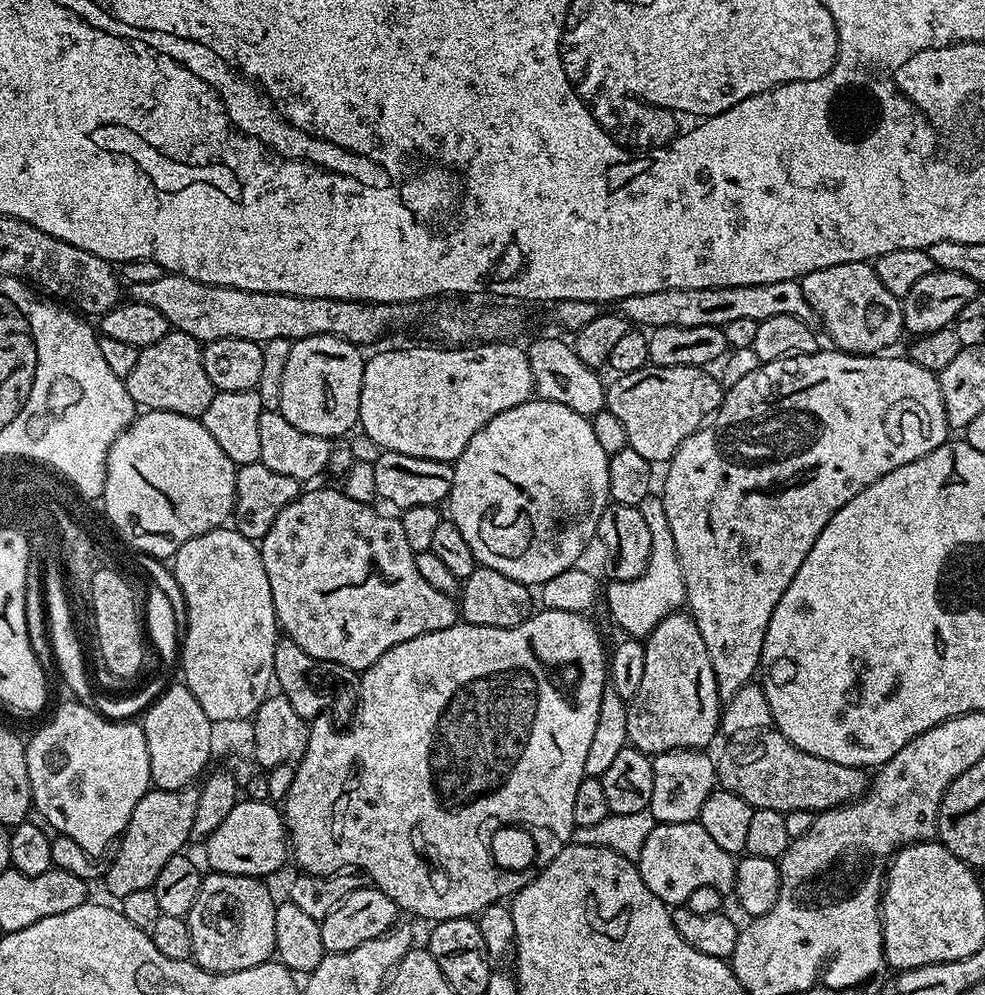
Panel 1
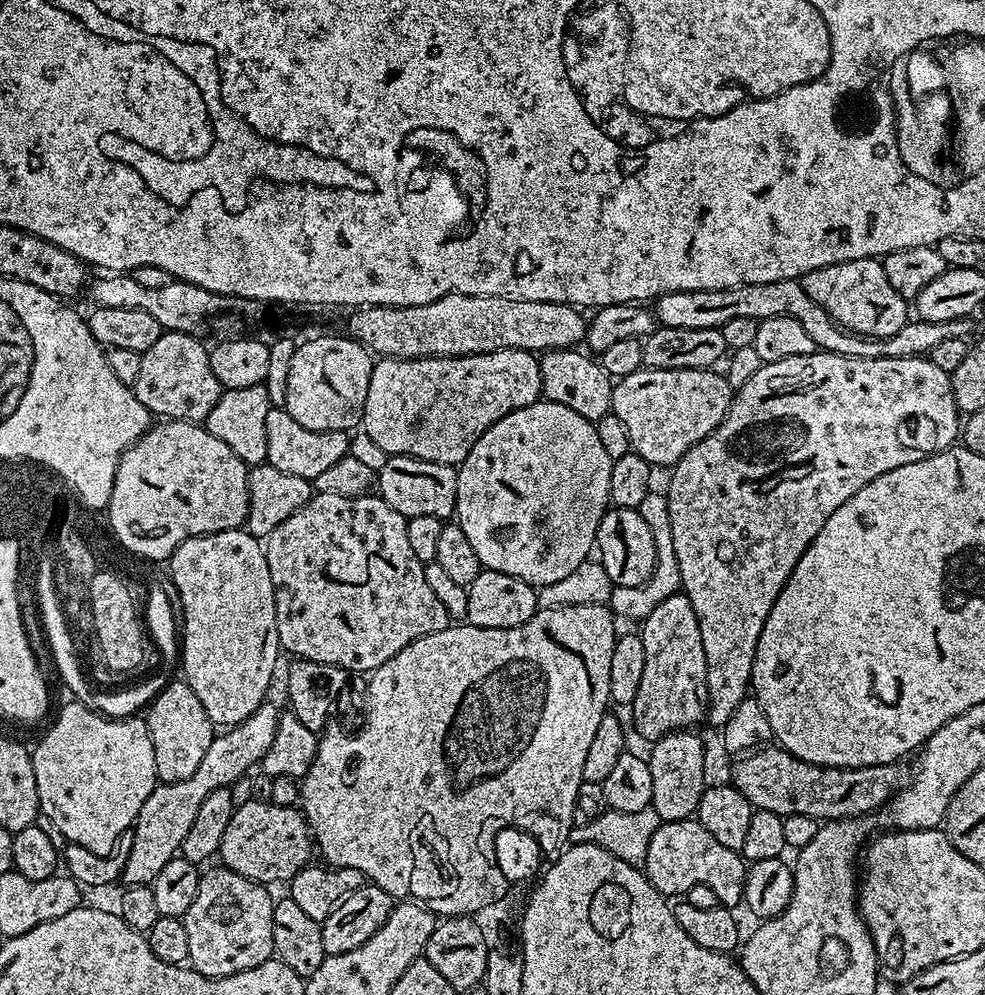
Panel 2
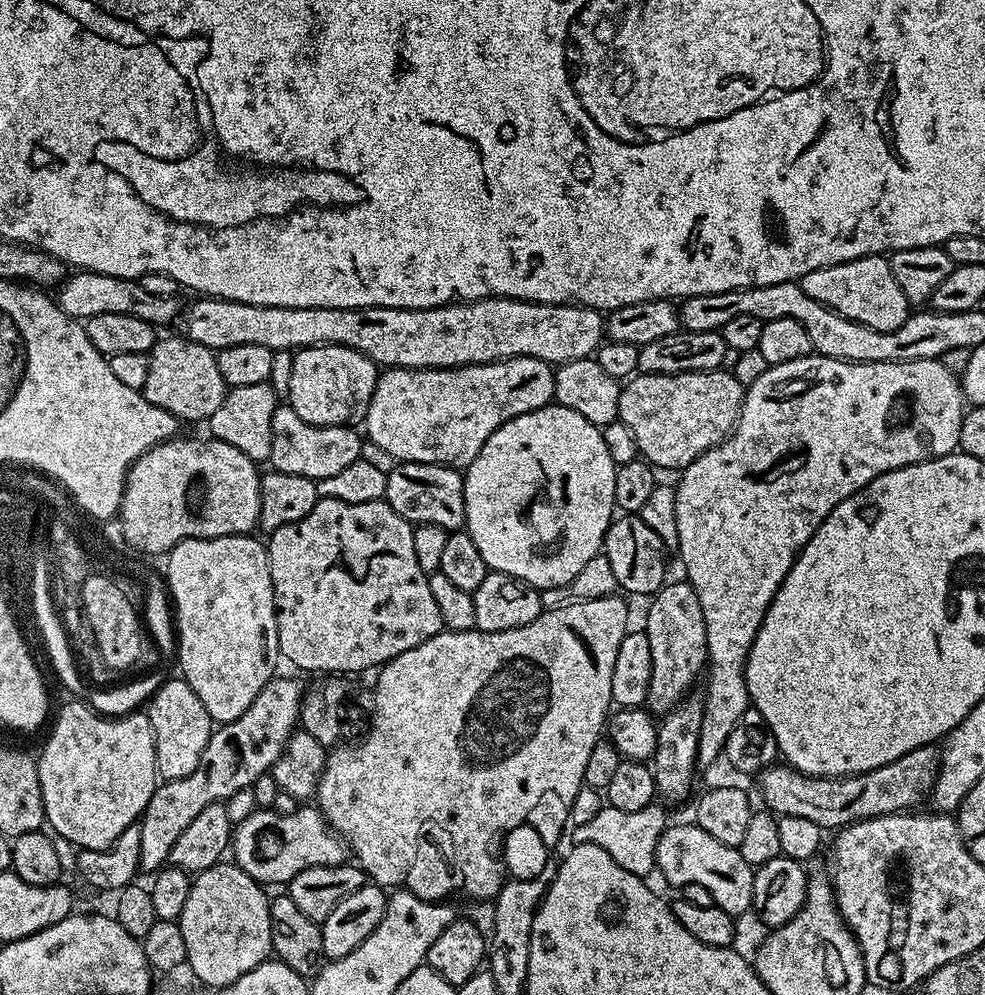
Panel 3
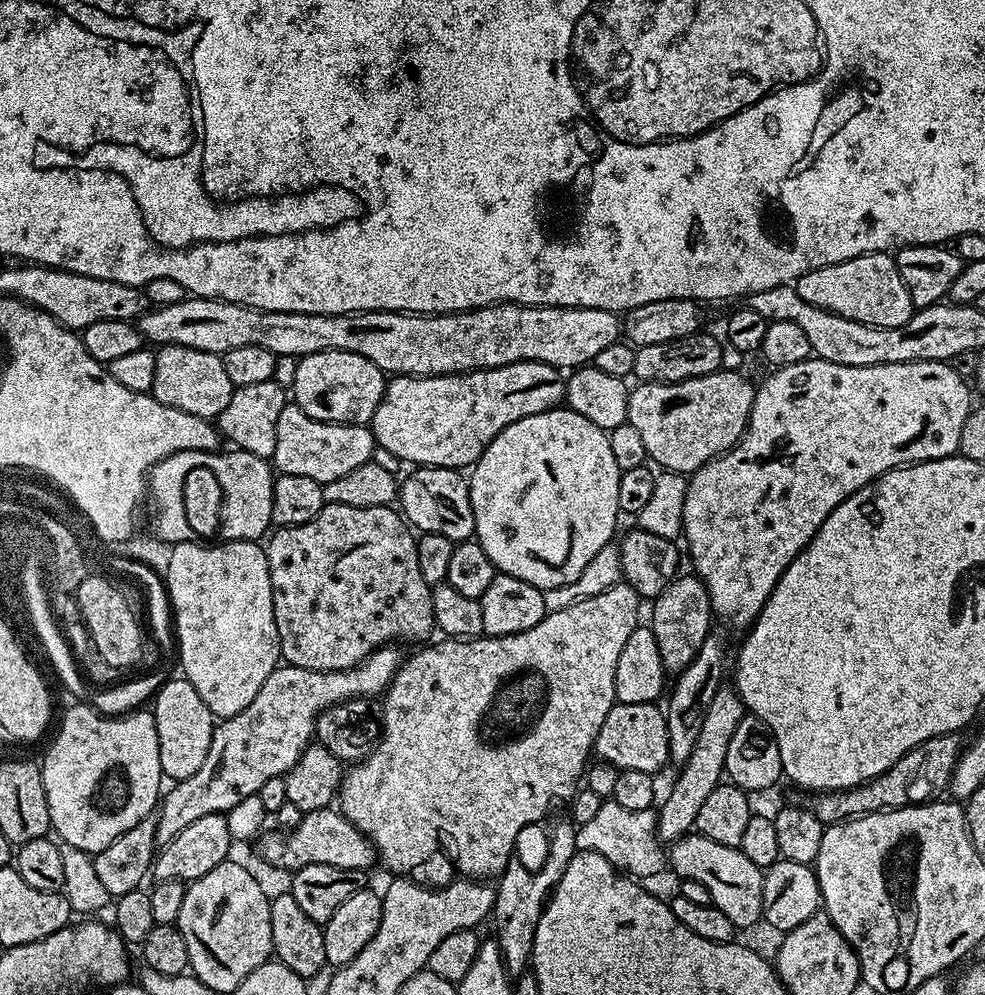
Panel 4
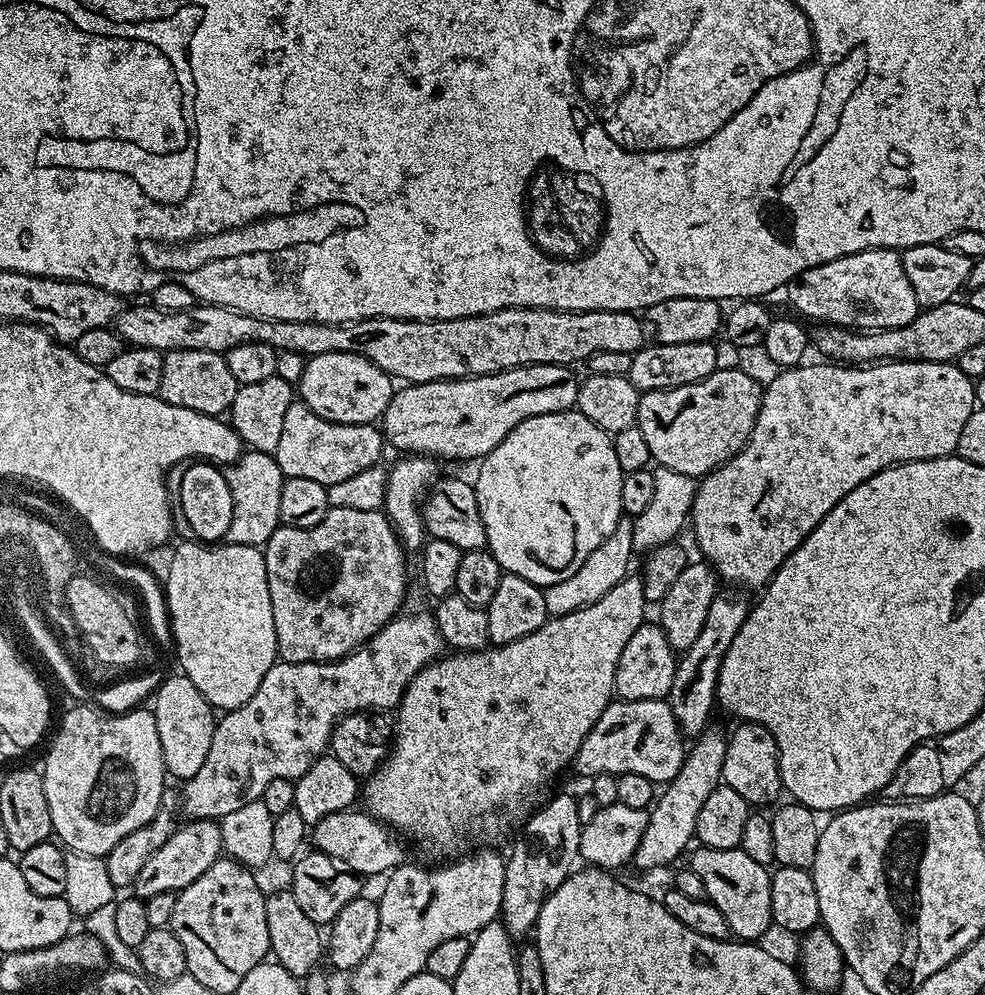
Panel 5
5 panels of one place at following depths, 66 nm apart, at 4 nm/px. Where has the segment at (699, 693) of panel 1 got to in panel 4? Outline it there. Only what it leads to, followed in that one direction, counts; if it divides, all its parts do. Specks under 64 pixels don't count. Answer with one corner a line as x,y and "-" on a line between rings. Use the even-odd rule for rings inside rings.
695,574
677,575
676,579
669,582
666,590
655,597
652,608
652,621
650,627
654,638
658,638
658,652
662,654
662,666
665,673
678,674
690,662
694,662
694,654
702,650
702,642
713,631
714,613
712,603
708,597
706,586

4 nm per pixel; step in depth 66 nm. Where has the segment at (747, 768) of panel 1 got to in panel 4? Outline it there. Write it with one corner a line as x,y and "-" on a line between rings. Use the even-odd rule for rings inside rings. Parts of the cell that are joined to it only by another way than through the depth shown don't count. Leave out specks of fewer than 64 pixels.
956,734
935,736
905,756
898,758
890,770
878,774
878,778
860,784
857,788
846,788
842,792
822,792
811,797
813,814
825,824
839,824
842,820
853,820
856,816
869,816
872,812
886,812
890,808
905,808
911,804
927,804
939,797
949,787
952,771
962,751
961,737

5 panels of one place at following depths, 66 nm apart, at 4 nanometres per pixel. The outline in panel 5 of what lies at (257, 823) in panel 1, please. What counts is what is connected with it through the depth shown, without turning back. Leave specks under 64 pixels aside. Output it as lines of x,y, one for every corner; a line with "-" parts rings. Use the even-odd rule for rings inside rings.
364,810
356,811
335,812
319,820
310,832
311,843
316,843
313,844
315,851
338,858
338,862
346,862
346,866
350,866
350,870
354,870
361,878
383,877
405,863
406,856
396,845
397,837
375,816
369,816

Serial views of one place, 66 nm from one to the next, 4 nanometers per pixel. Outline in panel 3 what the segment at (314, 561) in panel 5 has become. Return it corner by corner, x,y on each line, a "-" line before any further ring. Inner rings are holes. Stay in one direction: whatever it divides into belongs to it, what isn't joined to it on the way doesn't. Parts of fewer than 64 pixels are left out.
322,497
317,500
314,510
306,514
306,518
298,518
298,522
290,522
270,533
266,540
268,549
268,565
270,578
274,586
276,599
276,625
278,626
278,646
281,657
289,660
296,668
312,674
349,674
348,672
364,672
367,668
379,669
393,660
398,654
434,638
439,632
445,631
442,614
434,602
434,594
430,594
428,585
429,573
418,566
418,554
414,554
413,525
402,518
385,499
368,502
344,502
338,498

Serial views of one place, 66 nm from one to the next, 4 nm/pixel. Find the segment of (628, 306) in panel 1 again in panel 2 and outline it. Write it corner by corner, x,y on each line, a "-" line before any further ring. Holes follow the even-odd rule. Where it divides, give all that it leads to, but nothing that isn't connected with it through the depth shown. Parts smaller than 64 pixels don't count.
779,280
778,282
762,282
761,284
743,284
737,288
727,288
726,290
690,290
689,292
671,292
665,296
658,296
654,301
654,315
663,327
677,328
678,330
706,330
707,328
721,328
726,322
731,322
733,318
754,318
761,321
766,318
778,318
779,316
789,316
797,322
802,322
802,327
806,329
806,334
810,334
810,338
814,338
817,349
822,352
833,352
839,356
849,356
850,358
878,358
879,356
889,356
890,358
910,358
911,356
924,356
938,346
938,342
946,342
946,338
958,338
959,336
967,337
968,323
967,319
955,320
954,322
926,322
925,320
909,319
907,324
902,326
902,330
898,330
898,334
890,334
886,338
877,340
874,336
863,336
857,332
850,332
838,322
834,322
834,318
830,318
830,314
826,314
826,310
822,310
822,306
818,306
818,302
814,302
814,298
810,298
810,294
806,294
806,290
800,284
799,280

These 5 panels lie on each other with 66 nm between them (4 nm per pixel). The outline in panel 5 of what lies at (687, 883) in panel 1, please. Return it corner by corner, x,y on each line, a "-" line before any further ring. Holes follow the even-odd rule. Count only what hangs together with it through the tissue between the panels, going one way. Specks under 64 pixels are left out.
700,846
697,849
696,853
694,853
695,851
691,853
693,856
690,867
694,874
698,874
698,878
702,878
702,886
706,886
707,900
714,906
718,906
718,910
722,910
728,923
729,933
737,941
756,942
760,935
773,924
772,907
770,906
772,872
765,865
754,862
754,858
747,856
740,847
730,850
714,850

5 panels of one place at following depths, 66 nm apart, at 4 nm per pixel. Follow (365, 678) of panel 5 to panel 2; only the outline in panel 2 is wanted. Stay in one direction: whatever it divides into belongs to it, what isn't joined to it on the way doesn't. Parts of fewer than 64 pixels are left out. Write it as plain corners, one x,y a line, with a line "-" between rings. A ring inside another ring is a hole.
271,702
260,704
250,718
221,731
224,732
221,736
220,733
213,735
210,750
206,750
202,763
198,765
198,770
194,770
194,774
190,774
190,778
169,784
157,783
150,798
142,802
142,810
138,810
138,818
130,832
132,845
124,856
122,873
125,885
151,885
152,880
158,878
158,870
162,870
166,862
178,855
182,838
186,838
206,794
219,788
230,788
236,779
249,775
259,765
266,750
270,750
270,742
274,742
279,717
278,708

